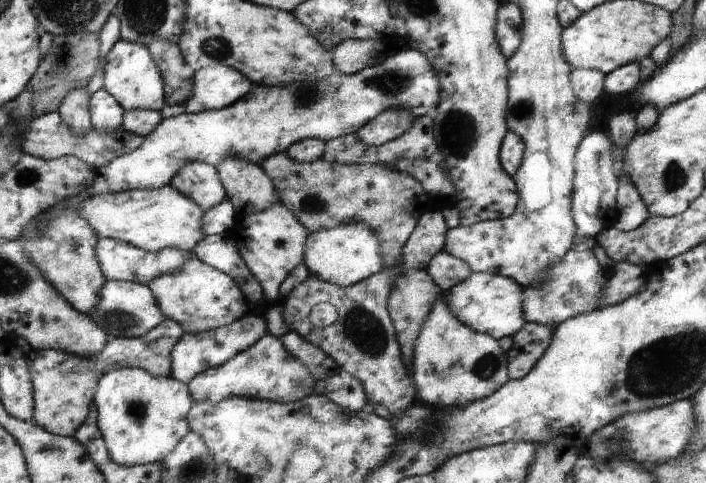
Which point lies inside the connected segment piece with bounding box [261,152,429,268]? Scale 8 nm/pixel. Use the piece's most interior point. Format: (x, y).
(322, 195)

